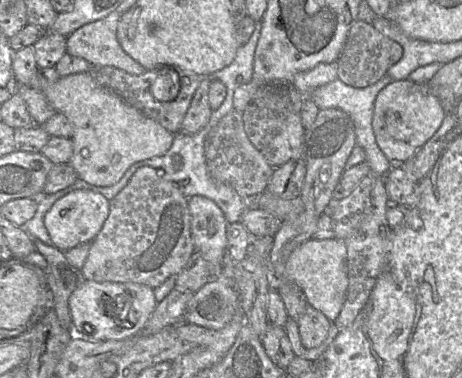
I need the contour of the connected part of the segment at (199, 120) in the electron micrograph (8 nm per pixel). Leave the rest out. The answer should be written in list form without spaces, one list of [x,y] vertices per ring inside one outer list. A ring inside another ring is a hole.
[[[201,77],[178,133],[195,134],[208,124],[212,114],[208,98],[210,83],[209,77]]]

